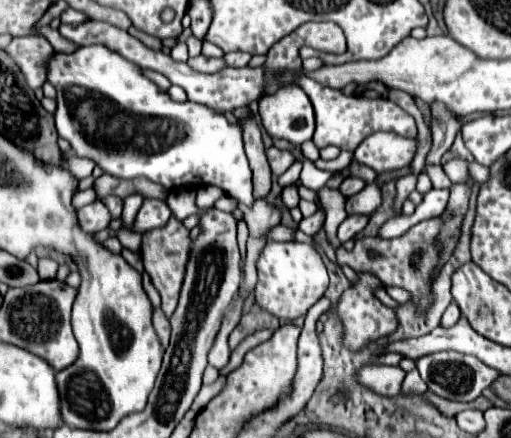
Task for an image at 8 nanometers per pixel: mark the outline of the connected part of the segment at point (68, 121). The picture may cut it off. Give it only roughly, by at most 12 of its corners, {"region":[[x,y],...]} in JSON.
{"region":[[98,44],[54,52],[58,136],[106,174],[254,202],[242,126]]}

